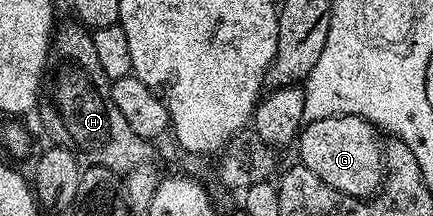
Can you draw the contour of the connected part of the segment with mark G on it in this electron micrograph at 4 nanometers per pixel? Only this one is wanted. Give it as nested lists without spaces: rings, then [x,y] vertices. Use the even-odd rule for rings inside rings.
[[[334,115],[307,123],[297,136],[298,162],[317,173],[325,185],[354,199],[368,198],[383,186],[385,174],[383,147],[375,134],[377,131],[372,124],[352,115]]]

